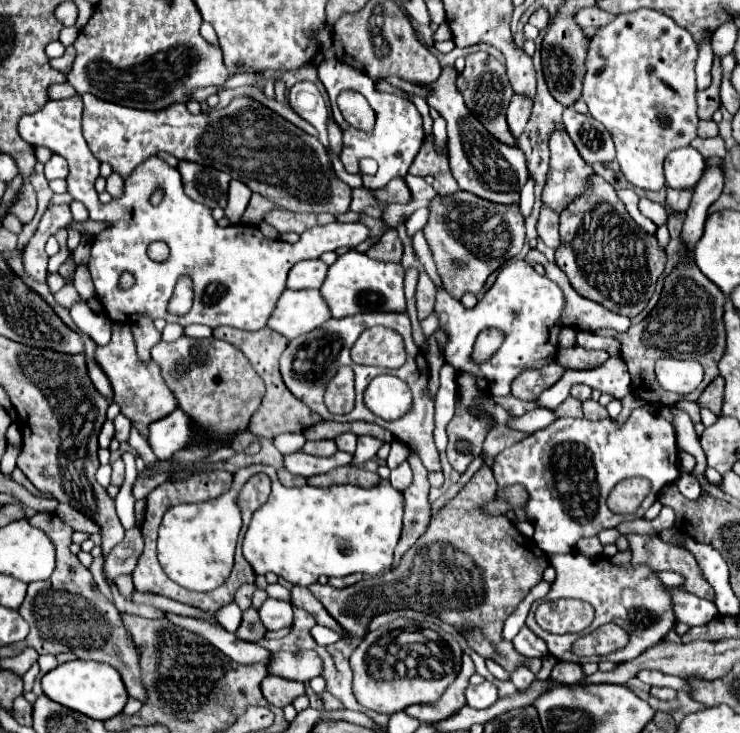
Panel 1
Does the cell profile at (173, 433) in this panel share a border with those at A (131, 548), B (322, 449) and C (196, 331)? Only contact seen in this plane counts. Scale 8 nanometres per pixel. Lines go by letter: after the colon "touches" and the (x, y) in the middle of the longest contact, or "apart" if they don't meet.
A: apart
B: apart
C: apart

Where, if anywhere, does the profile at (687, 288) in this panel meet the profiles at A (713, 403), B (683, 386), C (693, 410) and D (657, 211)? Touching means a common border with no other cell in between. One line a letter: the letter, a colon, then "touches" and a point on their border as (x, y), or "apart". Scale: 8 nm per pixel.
A: touches (705, 387)
B: touches (678, 359)
C: touches (687, 400)
D: apart

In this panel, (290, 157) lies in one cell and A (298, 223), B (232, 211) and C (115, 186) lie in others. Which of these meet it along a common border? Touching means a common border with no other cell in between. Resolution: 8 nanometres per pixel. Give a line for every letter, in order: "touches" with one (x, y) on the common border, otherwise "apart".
A: touches (306, 212)
B: touches (244, 183)
C: touches (119, 174)

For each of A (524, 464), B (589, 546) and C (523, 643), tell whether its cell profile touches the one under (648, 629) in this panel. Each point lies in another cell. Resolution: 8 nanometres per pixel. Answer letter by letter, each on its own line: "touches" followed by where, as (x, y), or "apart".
A: touches (561, 553)
B: touches (586, 554)
C: touches (539, 637)

